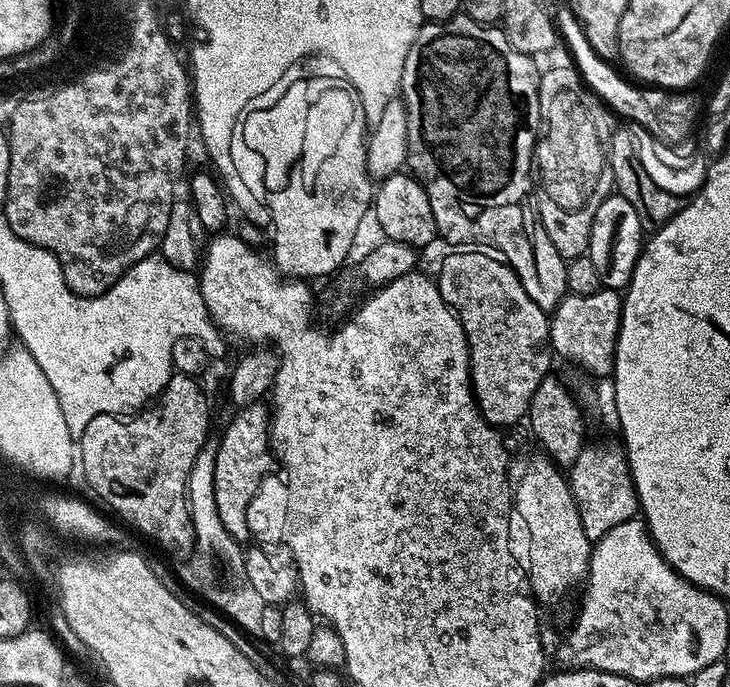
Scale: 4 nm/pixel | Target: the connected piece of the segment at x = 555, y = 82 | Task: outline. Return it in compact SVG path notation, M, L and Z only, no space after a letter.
M575 67L552 68L549 72L541 71L539 73L539 78L540 85L538 86L538 102L540 103L540 130L536 134L536 155L534 157L534 168L538 173L538 196L540 192L540 200L538 199L538 215L542 222L542 226L546 230L546 234L550 234L550 242L554 242L554 250L558 250L558 254L564 257L565 261L569 261L587 253L588 243L590 242L590 226L594 226L594 214L598 214L598 206L602 206L602 202L605 198L613 195L614 192L612 167L608 161L606 136L603 136L603 134L600 133L600 128L596 125L608 124L611 120L614 120L614 116L606 107L604 101L602 101L587 84L585 84L583 77L577 72Z

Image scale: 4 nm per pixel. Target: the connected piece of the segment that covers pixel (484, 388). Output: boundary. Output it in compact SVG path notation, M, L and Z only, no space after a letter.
M452 250L440 264L440 277L434 283L440 289L448 307L460 319L468 343L468 362L472 374L472 395L486 423L493 426L516 424L528 415L528 407L534 398L534 390L553 371L554 353L549 340L549 313L543 312L522 290L518 274L503 259L484 250Z

